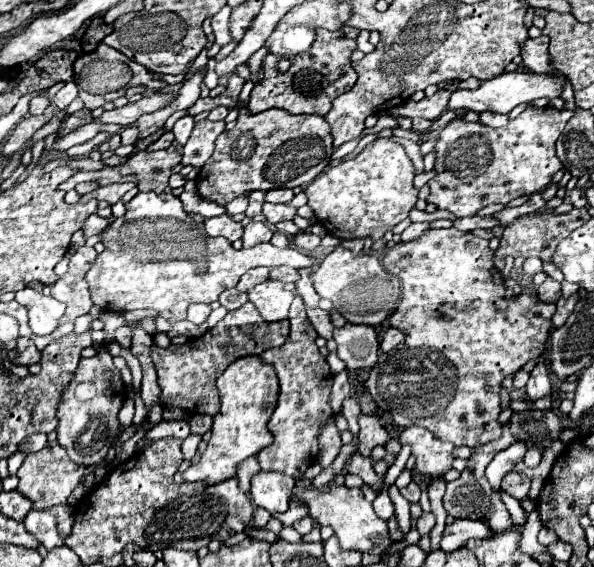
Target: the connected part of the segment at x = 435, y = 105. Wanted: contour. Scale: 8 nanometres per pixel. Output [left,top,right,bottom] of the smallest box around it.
[386,89,452,119]

